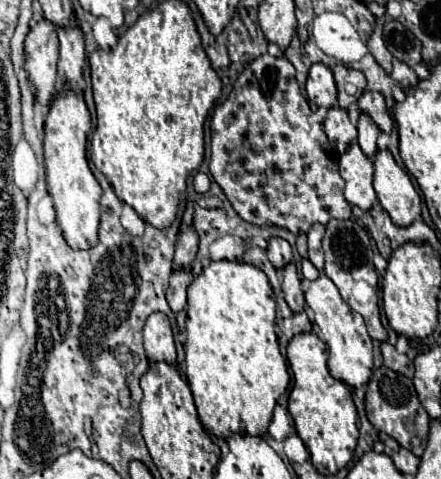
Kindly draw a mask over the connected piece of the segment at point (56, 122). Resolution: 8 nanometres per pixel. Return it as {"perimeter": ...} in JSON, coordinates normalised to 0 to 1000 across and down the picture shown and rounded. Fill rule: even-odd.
{"perimeter":[[[129,190],[129,203],[111,219],[102,244],[102,361],[107,395],[120,411],[129,466],[143,478],[152,507],[170,520],[202,520],[220,507],[220,470],[224,470],[224,411],[229,390],[211,370],[197,340],[197,278],[206,273],[206,236],[184,194]]]}

